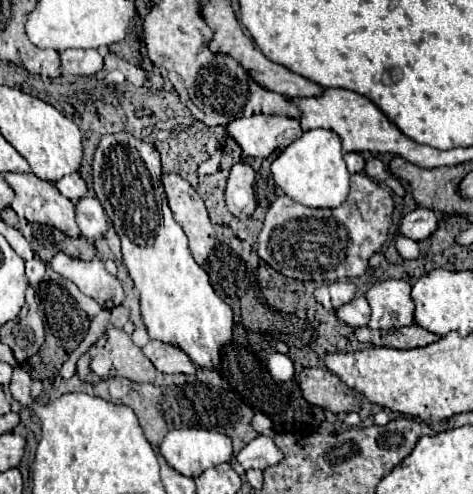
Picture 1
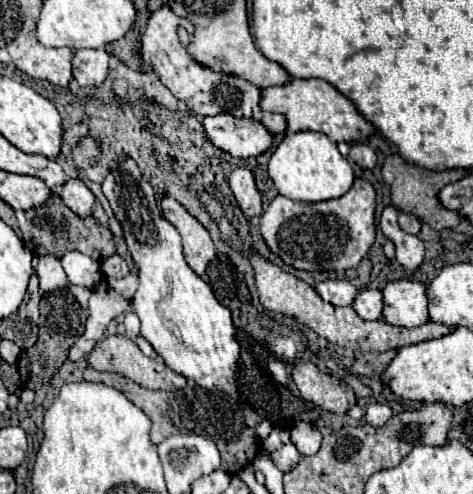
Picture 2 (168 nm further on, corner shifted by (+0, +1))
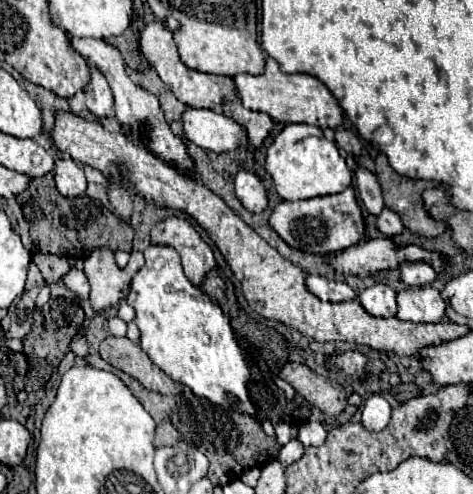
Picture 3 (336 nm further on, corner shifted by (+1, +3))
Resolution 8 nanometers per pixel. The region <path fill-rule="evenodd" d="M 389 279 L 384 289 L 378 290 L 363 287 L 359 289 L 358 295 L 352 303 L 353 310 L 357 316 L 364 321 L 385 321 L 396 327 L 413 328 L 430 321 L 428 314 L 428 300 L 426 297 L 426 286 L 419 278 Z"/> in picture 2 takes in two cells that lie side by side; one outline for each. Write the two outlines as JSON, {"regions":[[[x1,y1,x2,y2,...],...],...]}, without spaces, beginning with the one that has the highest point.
{"regions":[[[419,278,389,279,384,289,381,321,396,327,413,328,430,321,426,286]],[[363,287,359,289,352,306,360,319,364,321,378,321,383,310,382,291,377,288]]]}

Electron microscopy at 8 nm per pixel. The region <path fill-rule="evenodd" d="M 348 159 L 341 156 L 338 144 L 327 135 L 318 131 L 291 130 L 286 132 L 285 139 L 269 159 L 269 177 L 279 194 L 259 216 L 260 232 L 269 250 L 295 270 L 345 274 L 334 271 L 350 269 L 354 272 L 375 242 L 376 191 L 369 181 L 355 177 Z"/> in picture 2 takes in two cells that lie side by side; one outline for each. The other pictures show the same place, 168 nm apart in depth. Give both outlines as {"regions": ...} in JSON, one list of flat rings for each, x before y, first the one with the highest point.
{"regions":[[[288,130,269,159,268,172,279,194,292,201,317,203,338,199,351,189,356,177,348,159,341,156,338,144,321,132]],[[355,178,354,183,342,197,338,199,328,199,327,201,319,201,317,203,307,203,304,201,292,201,292,199,288,199,288,197,284,197,284,195,278,194,273,201,269,203,268,207,264,208,262,215,259,216,259,226,261,236,265,240,265,244,269,247,269,250,272,251,274,255,277,255,286,265,290,265,290,267,295,270,303,270,308,272,318,272,318,271,326,271,332,274,345,274,345,273,334,273,334,271,345,271,345,269,350,269,351,272,354,272,356,267,358,267,359,263,361,263,364,257,367,257,368,251,370,251,371,245,375,242,375,234,376,234,376,223,375,223,375,209,377,207,376,196,375,196,374,186,369,183,369,181,364,178]]]}

